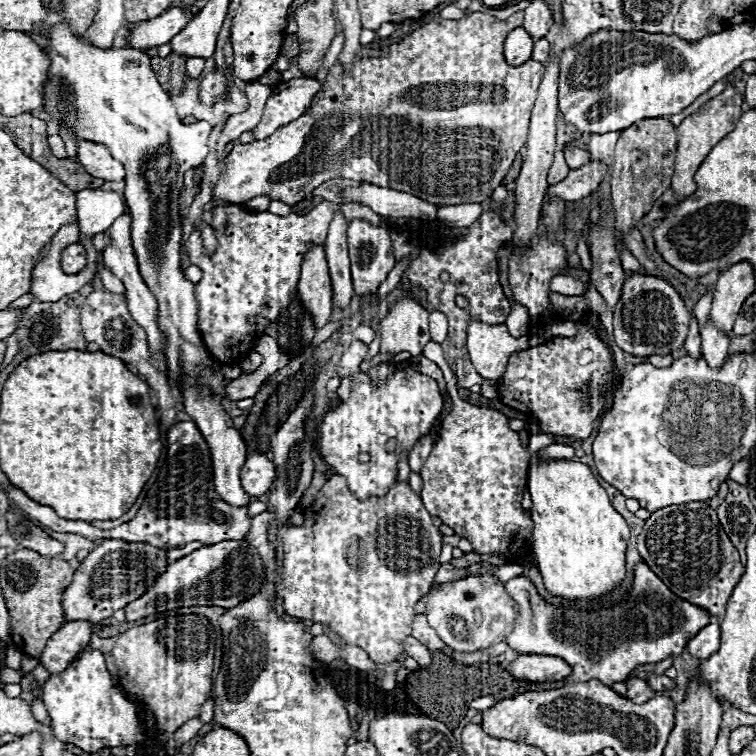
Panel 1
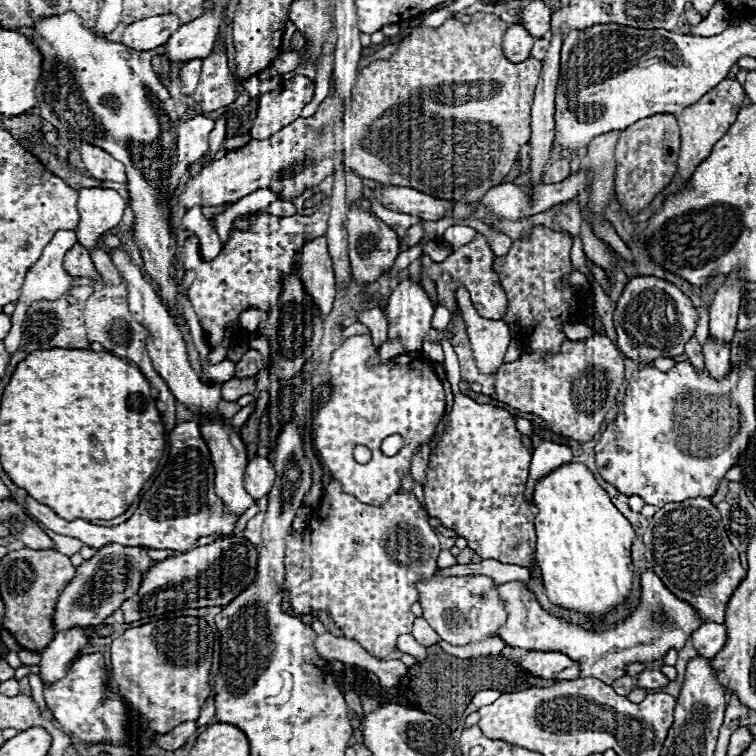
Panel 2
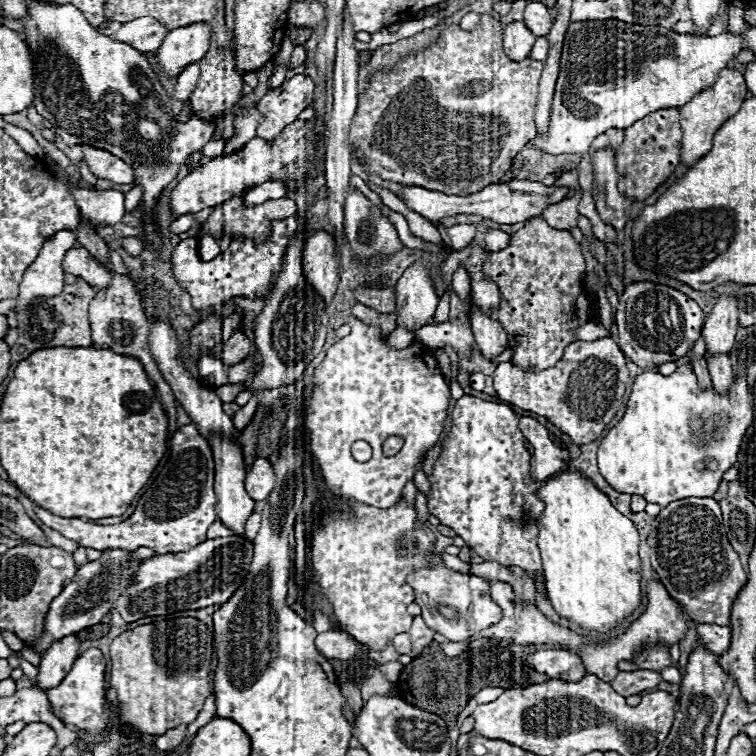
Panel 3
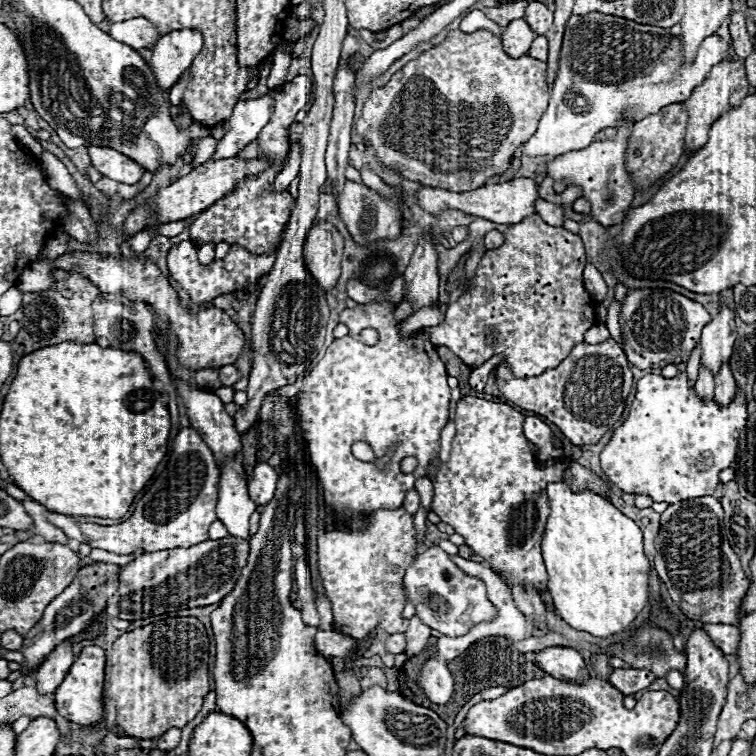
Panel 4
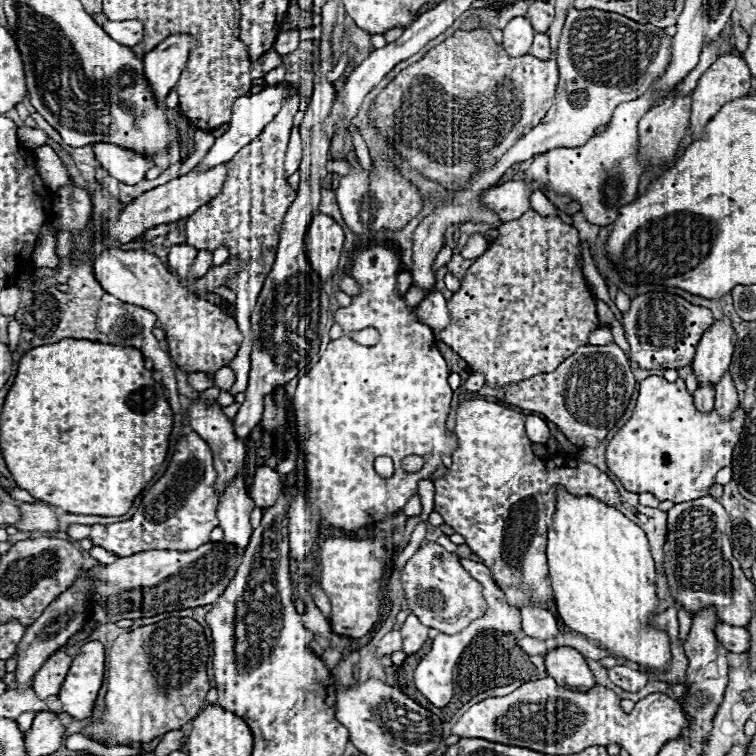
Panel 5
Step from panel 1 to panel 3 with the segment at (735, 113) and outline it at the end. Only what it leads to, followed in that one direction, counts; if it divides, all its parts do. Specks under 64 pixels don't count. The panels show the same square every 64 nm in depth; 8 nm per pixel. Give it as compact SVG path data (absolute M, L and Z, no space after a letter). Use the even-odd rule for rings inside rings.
M724 68L720 70L716 82L712 86L708 86L708 90L702 90L700 94L696 94L696 98L692 98L692 102L686 102L680 108L682 114L682 162L684 166L692 166L698 158L702 158L710 146L712 146L712 136L714 132L722 126L722 122L726 122L732 114L736 114L736 110L740 110L742 102L746 100L746 82L744 82L744 74L732 68Z

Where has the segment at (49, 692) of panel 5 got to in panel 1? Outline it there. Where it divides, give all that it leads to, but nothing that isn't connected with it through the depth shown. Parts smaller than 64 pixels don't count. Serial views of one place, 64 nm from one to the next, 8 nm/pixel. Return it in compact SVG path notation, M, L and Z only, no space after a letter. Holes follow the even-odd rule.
M68 622L64 624L46 644L40 664L44 670L52 674L62 674L70 662L88 646L90 636L92 636L92 626L90 622Z

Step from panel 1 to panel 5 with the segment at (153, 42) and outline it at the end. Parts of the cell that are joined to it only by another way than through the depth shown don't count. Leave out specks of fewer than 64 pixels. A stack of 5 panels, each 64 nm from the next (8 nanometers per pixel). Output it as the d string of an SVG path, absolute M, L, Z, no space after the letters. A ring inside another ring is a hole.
M108 20L102 26L116 42L124 46L136 46L142 40L142 22L140 20Z

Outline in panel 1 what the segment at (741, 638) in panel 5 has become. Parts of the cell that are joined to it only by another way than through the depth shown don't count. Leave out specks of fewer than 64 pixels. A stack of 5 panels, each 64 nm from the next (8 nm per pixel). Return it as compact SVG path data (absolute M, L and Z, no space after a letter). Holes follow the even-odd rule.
M710 622L704 626L696 636L690 638L688 650L694 658L706 660L720 648L720 626L716 622Z

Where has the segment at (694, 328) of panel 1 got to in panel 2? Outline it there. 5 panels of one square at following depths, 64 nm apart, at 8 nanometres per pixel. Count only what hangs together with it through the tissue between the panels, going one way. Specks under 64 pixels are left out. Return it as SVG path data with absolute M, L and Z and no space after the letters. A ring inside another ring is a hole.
M692 338L688 344L686 344L686 356L690 360L690 364L696 368L696 370L704 370L704 358L702 358L702 352L700 352L700 346L696 342L696 338Z

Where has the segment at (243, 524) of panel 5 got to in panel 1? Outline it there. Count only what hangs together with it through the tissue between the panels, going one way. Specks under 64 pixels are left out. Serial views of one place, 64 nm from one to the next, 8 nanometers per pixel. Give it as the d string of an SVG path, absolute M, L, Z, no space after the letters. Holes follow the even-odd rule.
M188 388L184 392L184 410L192 416L192 420L196 422L196 426L200 428L206 444L210 446L210 454L212 454L212 466L214 466L214 486L218 496L228 502L230 506L248 506L252 500L250 496L244 492L242 484L240 484L240 470L246 462L248 450L246 444L240 436L240 432L232 426L232 418L226 414L226 410L220 406L220 398L212 398L212 396L200 396L194 388Z

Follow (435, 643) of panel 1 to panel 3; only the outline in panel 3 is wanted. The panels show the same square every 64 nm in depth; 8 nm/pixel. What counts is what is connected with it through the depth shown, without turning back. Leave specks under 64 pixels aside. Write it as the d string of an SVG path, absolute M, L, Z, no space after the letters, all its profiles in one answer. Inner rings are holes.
M420 616L414 618L412 628L408 630L408 636L412 638L412 652L410 652L412 658L416 658L416 656L434 640L434 632L422 622Z

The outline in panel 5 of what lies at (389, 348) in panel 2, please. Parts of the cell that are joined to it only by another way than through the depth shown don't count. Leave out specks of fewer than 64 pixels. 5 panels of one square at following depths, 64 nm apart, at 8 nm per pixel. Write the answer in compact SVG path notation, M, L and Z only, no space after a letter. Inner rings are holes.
M438 290L428 292L428 296L420 302L416 316L420 318L420 322L428 324L434 332L444 330L444 326L448 326L448 322L450 322L450 314L448 314L442 292L438 292Z

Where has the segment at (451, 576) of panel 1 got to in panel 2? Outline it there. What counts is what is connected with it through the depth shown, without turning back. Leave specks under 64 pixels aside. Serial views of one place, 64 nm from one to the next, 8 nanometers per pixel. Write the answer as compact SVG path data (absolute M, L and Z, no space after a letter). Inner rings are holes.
M482 560L477 564L456 564L452 568L440 570L444 576L490 576L496 584L506 584L506 582L530 582L530 570L524 566L514 566L514 564L502 564L498 560Z

